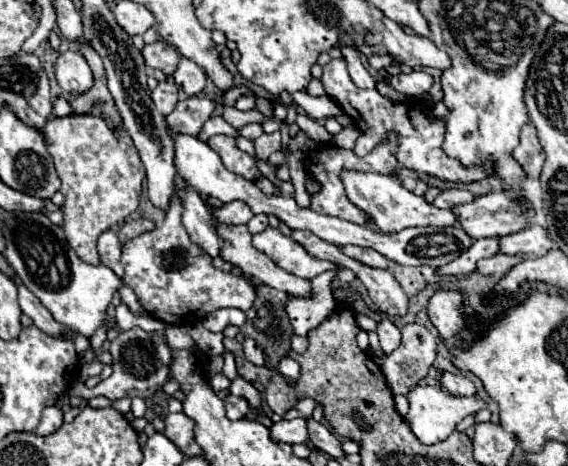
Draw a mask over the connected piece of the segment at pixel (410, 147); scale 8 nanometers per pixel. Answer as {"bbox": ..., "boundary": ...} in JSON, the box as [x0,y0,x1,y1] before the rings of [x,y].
{"bbox":[322,59,492,183],"boundary":[[[334,59],[328,65],[324,65],[322,85],[324,85],[328,97],[332,97],[342,107],[342,111],[352,117],[356,127],[362,131],[362,135],[358,137],[356,147],[354,147],[354,153],[358,153],[360,157],[370,153],[376,145],[380,145],[386,139],[388,131],[396,131],[398,133],[396,159],[398,159],[400,167],[408,167],[418,173],[428,173],[438,179],[464,181],[464,183],[480,181],[480,179],[492,175],[490,169],[486,169],[486,165],[476,165],[474,169],[462,169],[462,165],[458,165],[458,161],[446,157],[446,153],[442,153],[444,125],[442,125],[442,121],[432,123],[430,117],[424,113],[424,105],[420,105],[418,101],[392,103],[390,99],[382,97],[378,91],[360,89],[352,81],[348,81],[348,71],[346,71],[344,59]]]}

